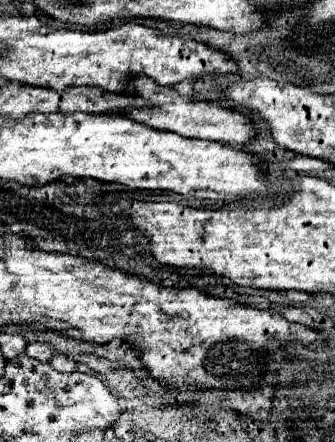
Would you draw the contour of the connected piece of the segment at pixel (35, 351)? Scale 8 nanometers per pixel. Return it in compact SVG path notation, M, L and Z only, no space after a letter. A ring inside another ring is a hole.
M29 343L27 349L25 349L25 355L27 357L33 357L33 359L39 359L43 363L47 363L51 357L53 357L53 347L49 343Z

